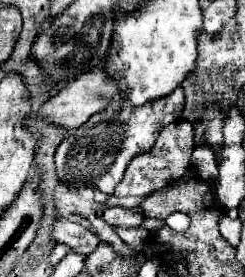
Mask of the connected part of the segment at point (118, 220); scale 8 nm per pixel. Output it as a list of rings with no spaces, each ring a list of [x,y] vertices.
[[[101,208],[97,214],[109,226],[123,226],[123,228],[141,226],[141,222],[145,220],[143,212],[139,208],[135,208],[135,210],[129,210],[129,208]]]

